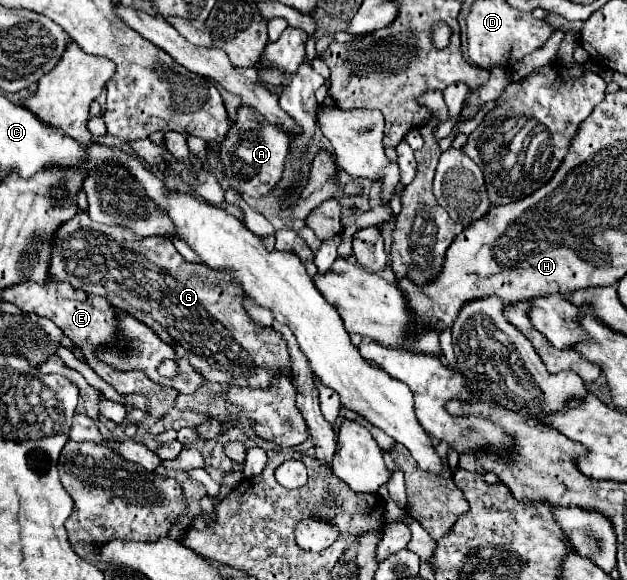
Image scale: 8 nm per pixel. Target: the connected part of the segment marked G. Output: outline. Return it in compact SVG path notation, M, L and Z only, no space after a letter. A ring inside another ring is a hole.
M79 210L55 232L55 240L51 244L49 276L71 282L83 292L103 296L115 308L135 316L135 320L149 326L165 344L169 344L179 358L189 360L191 366L201 372L203 380L227 386L235 384L249 388L271 388L275 378L291 378L291 356L287 342L273 328L259 328L259 324L247 316L239 282L231 280L229 274L187 262L167 238L141 238L129 228L121 228L121 224L97 224L89 218L87 210Z

